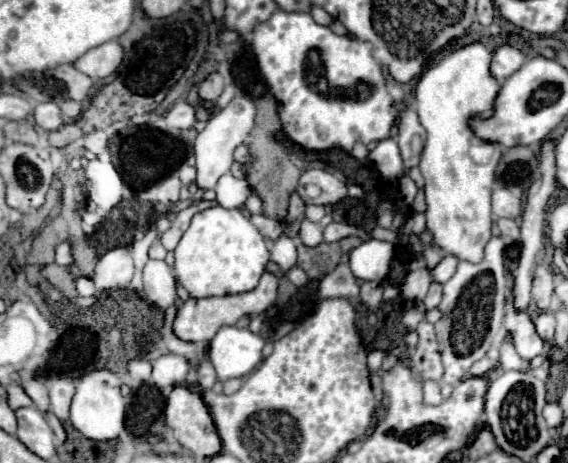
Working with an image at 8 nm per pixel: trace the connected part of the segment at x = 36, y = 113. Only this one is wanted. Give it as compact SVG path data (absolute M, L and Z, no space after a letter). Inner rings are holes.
M43 102L43 104L37 104L33 108L33 118L35 122L45 128L45 130L57 130L61 124L63 124L63 116L61 116L61 110L55 102Z

